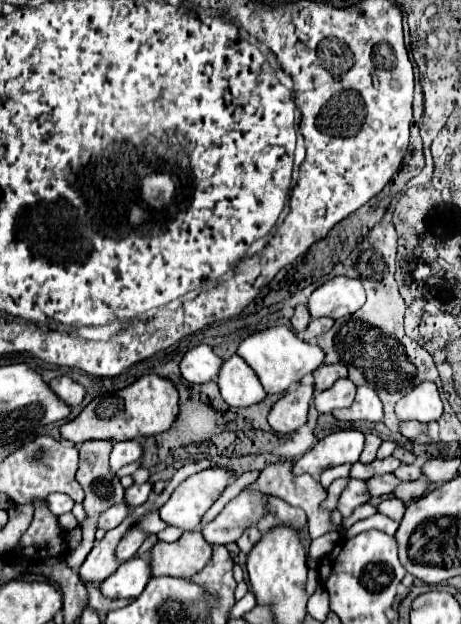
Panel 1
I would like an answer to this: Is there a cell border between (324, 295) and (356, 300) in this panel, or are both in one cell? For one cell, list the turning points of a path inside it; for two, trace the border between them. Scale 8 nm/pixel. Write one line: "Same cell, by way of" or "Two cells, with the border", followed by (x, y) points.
Same cell, by way of (340, 290)

